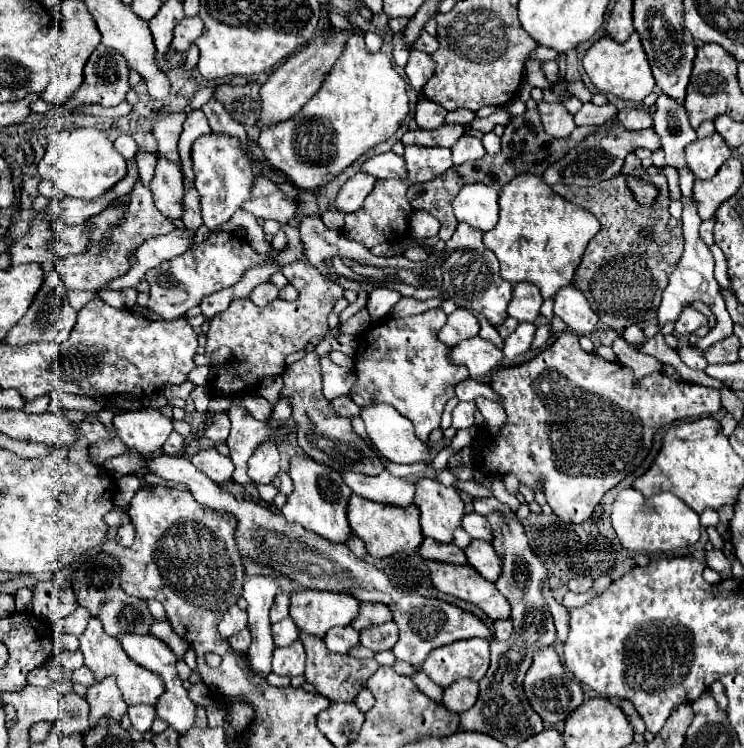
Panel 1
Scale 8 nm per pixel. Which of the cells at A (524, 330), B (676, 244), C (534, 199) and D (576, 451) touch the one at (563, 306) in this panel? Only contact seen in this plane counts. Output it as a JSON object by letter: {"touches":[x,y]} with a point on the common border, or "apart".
{"A":"apart","B":{"touches":[587,301]},"C":{"touches":[561,287]},"D":{"touches":[573,332]}}

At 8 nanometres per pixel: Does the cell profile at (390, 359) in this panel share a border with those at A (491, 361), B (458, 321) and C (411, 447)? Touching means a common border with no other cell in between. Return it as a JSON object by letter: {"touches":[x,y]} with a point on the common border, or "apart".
{"A":{"touches":[455,364]},"B":{"touches":[438,332]},"C":{"touches":[401,415]}}

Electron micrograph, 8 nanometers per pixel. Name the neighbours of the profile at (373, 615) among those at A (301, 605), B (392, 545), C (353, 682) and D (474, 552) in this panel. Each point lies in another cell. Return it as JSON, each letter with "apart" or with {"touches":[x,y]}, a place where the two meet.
{"A":{"touches":[356,615]},"B":"apart","C":"apart","D":"apart"}

